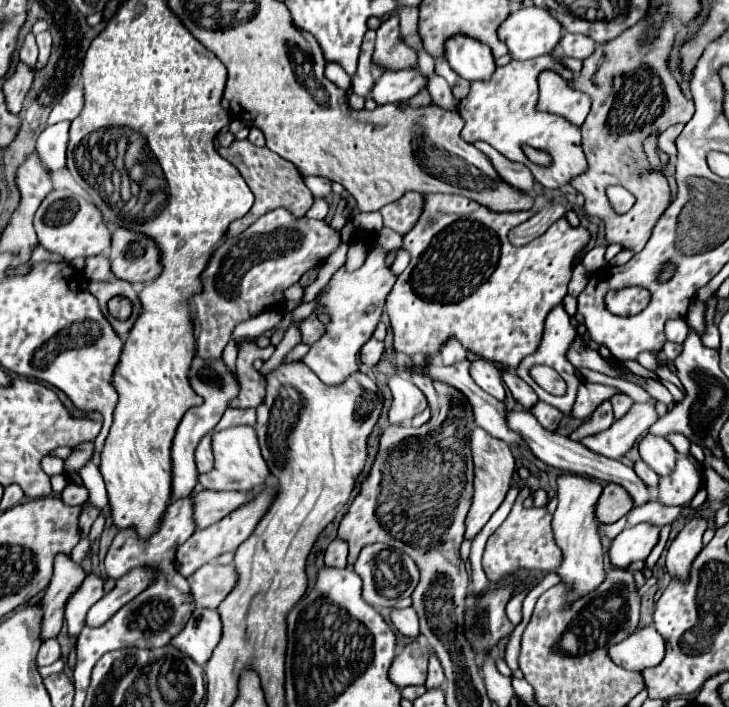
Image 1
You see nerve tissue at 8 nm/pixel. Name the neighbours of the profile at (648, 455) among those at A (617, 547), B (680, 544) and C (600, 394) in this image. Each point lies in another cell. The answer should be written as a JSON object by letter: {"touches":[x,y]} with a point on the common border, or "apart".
{"A":"apart","B":"apart","C":"apart"}

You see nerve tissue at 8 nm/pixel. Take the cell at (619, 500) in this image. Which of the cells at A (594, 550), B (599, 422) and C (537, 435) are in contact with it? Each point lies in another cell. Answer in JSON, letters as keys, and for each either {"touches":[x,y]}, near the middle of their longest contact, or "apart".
{"A":{"touches":[596,505]},"B":"apart","C":{"touches":[625,489]}}

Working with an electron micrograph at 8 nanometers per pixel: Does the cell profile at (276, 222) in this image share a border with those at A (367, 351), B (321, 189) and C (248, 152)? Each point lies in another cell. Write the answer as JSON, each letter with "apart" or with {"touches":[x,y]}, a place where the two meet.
{"A":"apart","B":"apart","C":{"touches":[264,214]}}

